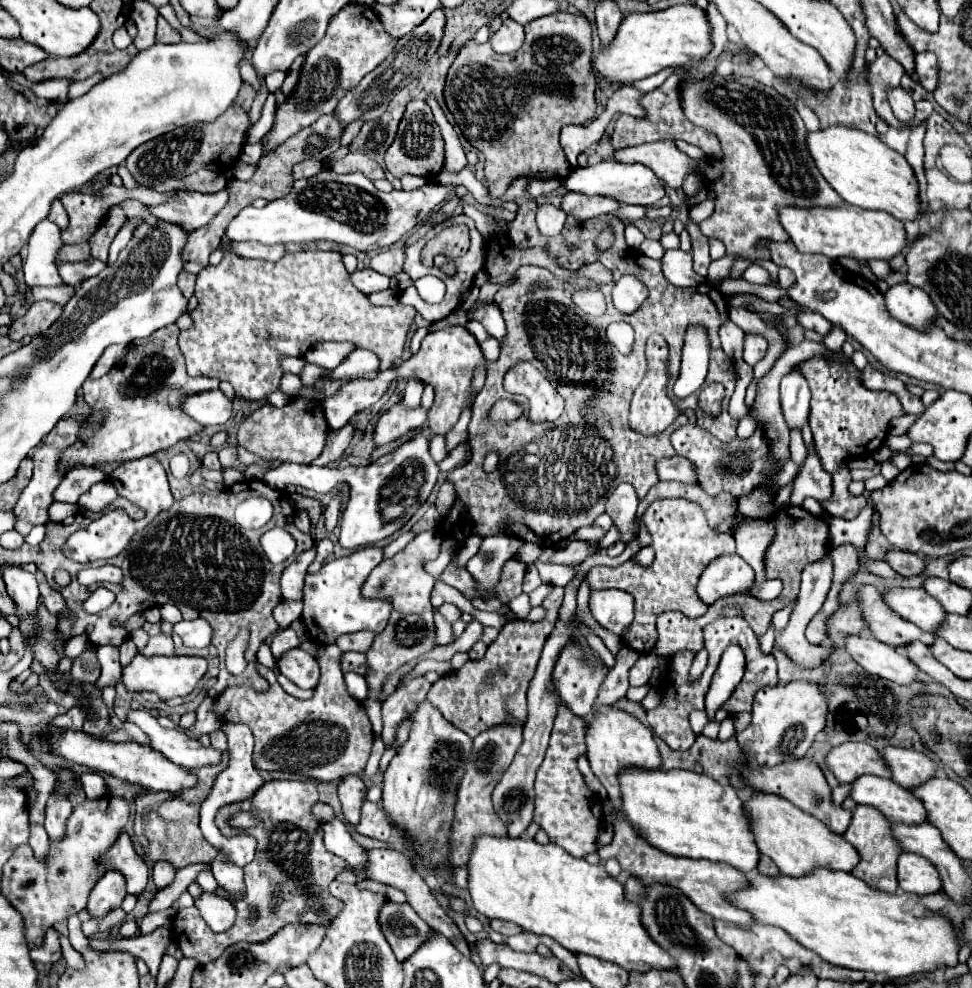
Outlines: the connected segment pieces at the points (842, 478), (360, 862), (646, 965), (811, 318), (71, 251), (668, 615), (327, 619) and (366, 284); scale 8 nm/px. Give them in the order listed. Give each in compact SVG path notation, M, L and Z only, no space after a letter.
M814 357L800 365L800 373L806 377L812 401L810 401L810 427L816 443L818 457L822 461L824 471L832 477L832 497L822 501L822 509L834 517L854 519L860 509L868 503L864 495L854 497L850 495L848 487L852 476L850 470L840 469L840 463L848 461L850 457L872 455L886 439L888 423L896 417L902 417L906 411L902 409L898 397L888 391L870 391L860 385L860 371L848 363L840 365L836 361Z
M334 817L324 825L324 845L330 853L342 857L348 863L348 867L358 873L360 881L366 879L366 863L368 863L366 849L352 839L348 827L338 817Z
M478 837L476 847L468 863L468 891L476 911L488 919L504 919L520 925L524 931L548 935L564 949L578 955L592 955L602 961L612 961L626 971L674 971L676 961L652 941L640 921L640 905L626 901L624 885L616 881L604 865L590 865L584 859L576 859L554 843L540 845L534 839L524 837Z
M802 311L796 315L796 321L798 325L802 325L804 329L810 329L810 331L816 331L820 333L822 337L826 337L832 329L832 323L828 319L824 319L820 313L814 313L814 311Z
M82 243L82 245L64 245L58 253L58 261L84 261L92 255L90 243Z
M714 605L700 619L688 619L678 611L666 611L658 617L658 643L654 647L656 655L670 657L676 651L690 649L700 651L704 647L702 627L714 621Z
M364 547L354 551L348 557L332 559L320 567L318 573L308 573L304 583L304 611L301 620L307 630L307 625L318 627L316 634L310 634L311 639L321 639L321 643L334 644L340 635L356 633L356 631L374 631L380 633L390 617L392 603L390 599L364 599L362 585L368 579L370 571L382 561L384 551L380 547Z
M362 269L362 271L354 271L350 275L350 281L356 285L356 289L360 289L362 293L370 295L376 291L384 291L390 287L390 279L386 275L380 275L372 269Z

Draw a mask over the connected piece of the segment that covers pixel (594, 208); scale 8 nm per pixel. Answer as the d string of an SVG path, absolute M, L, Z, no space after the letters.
M566 193L562 209L576 219L594 219L604 213L614 213L620 207L620 201L612 201L612 197L584 197L580 193Z

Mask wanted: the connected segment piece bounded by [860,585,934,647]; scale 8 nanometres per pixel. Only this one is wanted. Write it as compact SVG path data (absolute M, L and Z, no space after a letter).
M872 585L862 587L860 607L864 611L868 629L874 633L878 641L886 645L904 647L904 645L910 645L912 641L922 641L926 645L932 645L934 641L930 633L922 633L922 629L918 629L916 625L912 625L910 621L904 621L898 613L894 613L886 605L882 591Z

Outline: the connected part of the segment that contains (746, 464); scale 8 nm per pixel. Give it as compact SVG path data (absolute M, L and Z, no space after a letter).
M686 423L684 427L676 429L670 435L670 441L674 445L676 455L686 457L694 467L698 475L698 485L710 495L720 495L722 491L730 493L732 497L744 497L744 493L752 493L752 489L768 487L774 495L786 487L798 473L798 467L792 461L772 465L772 469L778 469L776 473L766 473L768 465L768 441L764 441L764 433L760 437L752 437L752 453L730 453L730 445L718 443L706 429L702 429L696 423Z

